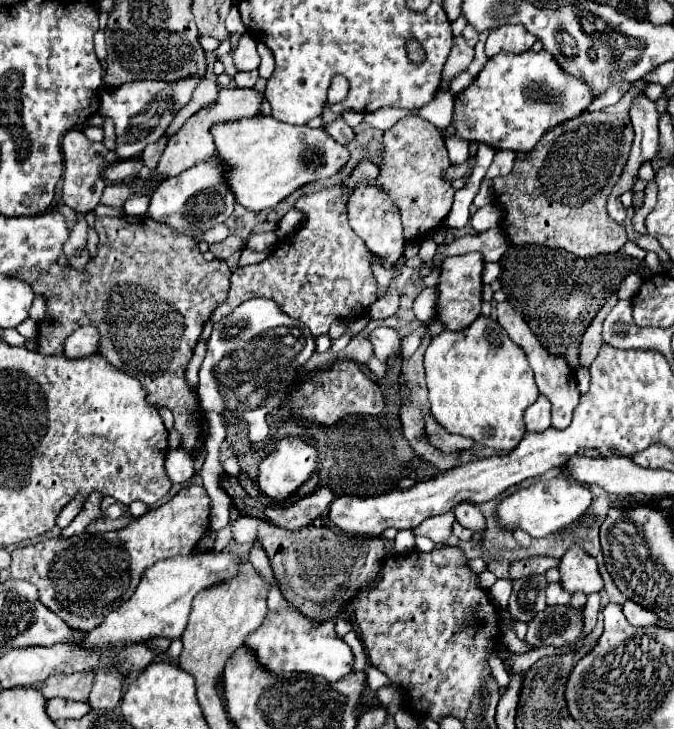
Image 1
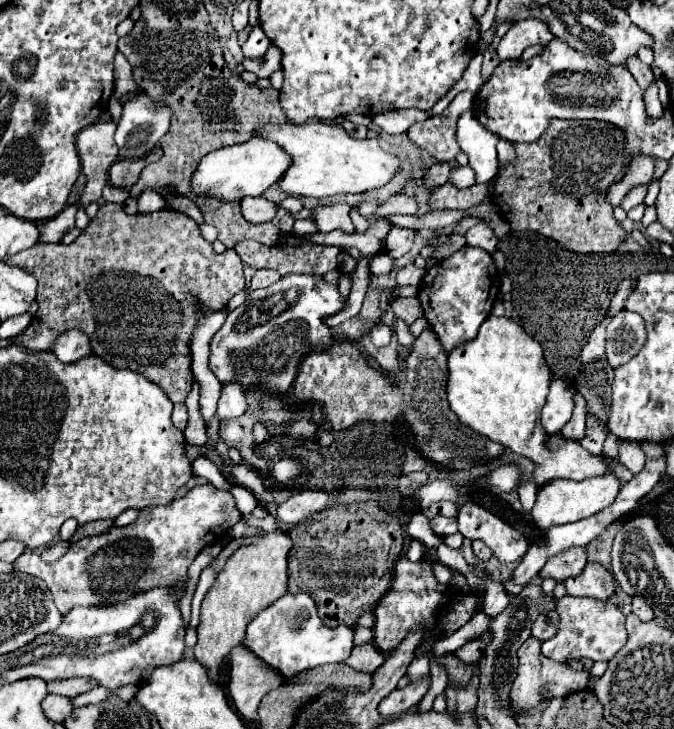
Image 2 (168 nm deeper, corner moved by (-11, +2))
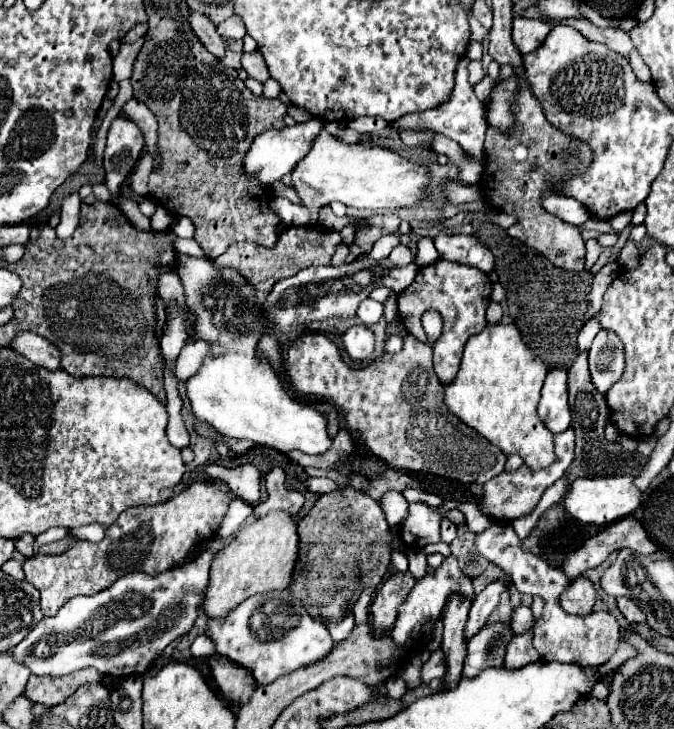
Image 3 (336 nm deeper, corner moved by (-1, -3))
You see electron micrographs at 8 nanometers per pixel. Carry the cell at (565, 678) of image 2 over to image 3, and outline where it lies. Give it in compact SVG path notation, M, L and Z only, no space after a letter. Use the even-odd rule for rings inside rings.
M528 631L528 635L516 635L510 641L510 647L506 647L506 661L504 665L514 671L520 667L526 667L530 663L540 661L538 651L532 647L532 633Z

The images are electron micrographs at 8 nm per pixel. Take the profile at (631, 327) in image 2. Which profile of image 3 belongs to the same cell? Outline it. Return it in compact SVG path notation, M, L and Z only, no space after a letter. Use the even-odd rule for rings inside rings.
M610 329L598 331L588 353L588 363L590 363L592 383L604 395L610 389L610 385L614 385L614 381L620 379L624 371L622 339Z

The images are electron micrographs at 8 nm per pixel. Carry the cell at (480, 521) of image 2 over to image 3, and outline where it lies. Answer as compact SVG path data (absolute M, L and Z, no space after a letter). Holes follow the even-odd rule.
M492 523L486 531L474 535L474 545L476 545L476 551L482 557L486 557L490 563L500 567L502 571L506 571L506 575L510 575L514 587L520 593L540 595L546 601L546 605L558 603L558 595L570 583L570 579L566 579L566 575L562 575L560 569L554 569L544 559L540 559L538 555L534 555L530 551L524 551L520 537L516 535L516 531L512 529L510 523Z

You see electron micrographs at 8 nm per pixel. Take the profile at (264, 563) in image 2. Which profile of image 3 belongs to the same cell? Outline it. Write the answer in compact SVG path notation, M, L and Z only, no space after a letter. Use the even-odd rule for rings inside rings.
M272 511L266 517L242 527L234 541L226 545L214 559L210 569L210 583L206 587L204 615L208 619L226 619L228 613L244 599L268 591L282 591L290 585L298 547L296 523L284 511Z

